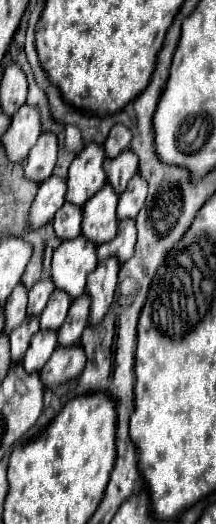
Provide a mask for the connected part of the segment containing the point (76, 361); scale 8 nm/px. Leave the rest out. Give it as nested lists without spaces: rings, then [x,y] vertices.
[[[74,344],[68,348],[56,346],[50,360],[40,370],[40,378],[44,386],[50,388],[50,386],[56,386],[56,384],[62,384],[80,376],[84,370],[84,364],[86,364],[86,354],[80,344]]]

